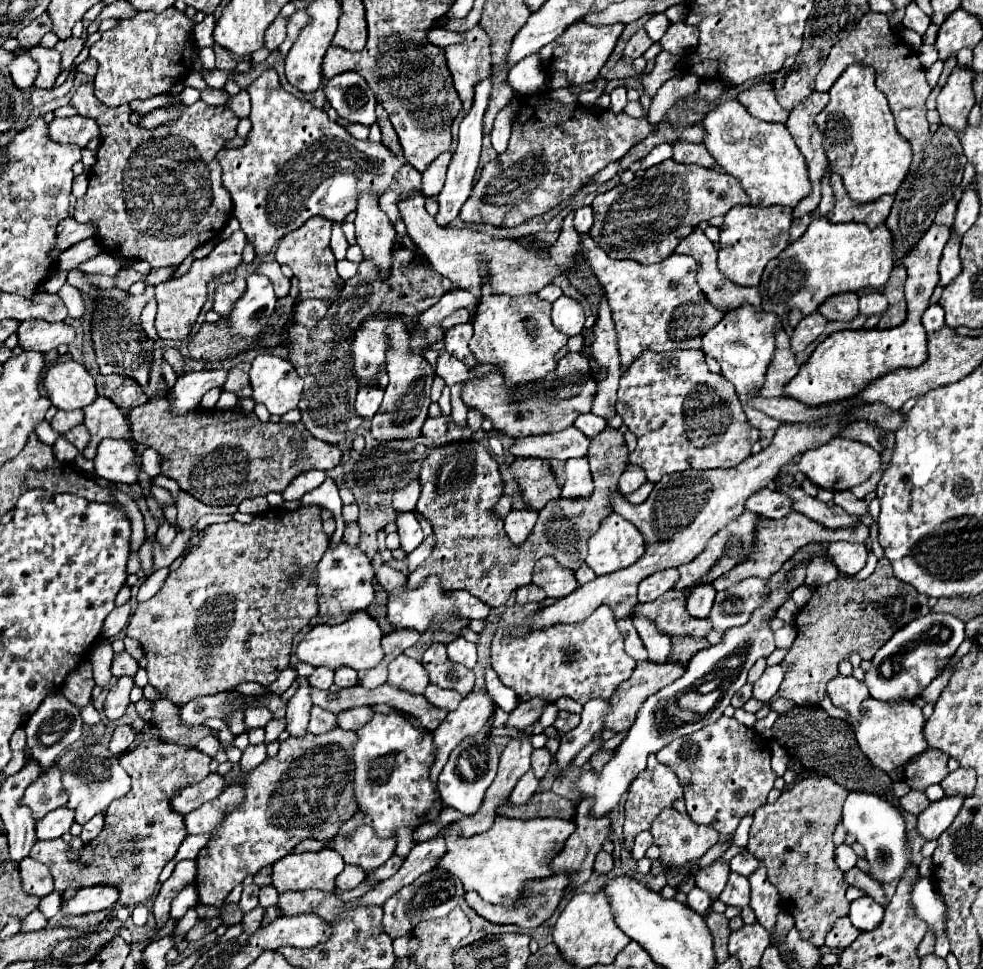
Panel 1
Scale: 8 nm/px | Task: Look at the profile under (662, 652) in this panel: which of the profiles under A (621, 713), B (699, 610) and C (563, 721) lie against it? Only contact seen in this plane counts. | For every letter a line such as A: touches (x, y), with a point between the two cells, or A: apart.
A: touches (657, 663)
B: apart
C: apart

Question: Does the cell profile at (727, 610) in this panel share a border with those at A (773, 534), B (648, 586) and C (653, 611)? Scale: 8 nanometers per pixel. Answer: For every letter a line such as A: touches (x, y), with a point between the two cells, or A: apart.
A: touches (740, 581)
B: apart
C: touches (711, 622)

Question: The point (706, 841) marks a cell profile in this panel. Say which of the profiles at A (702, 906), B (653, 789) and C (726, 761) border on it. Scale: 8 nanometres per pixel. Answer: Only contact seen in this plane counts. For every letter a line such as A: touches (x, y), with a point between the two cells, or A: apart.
A: apart
B: touches (657, 815)
C: touches (704, 824)

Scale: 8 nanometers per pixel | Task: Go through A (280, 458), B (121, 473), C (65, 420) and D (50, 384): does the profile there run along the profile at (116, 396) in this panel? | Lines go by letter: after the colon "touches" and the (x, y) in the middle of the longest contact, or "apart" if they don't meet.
A: touches (142, 404)
B: apart
C: apart
D: touches (95, 385)

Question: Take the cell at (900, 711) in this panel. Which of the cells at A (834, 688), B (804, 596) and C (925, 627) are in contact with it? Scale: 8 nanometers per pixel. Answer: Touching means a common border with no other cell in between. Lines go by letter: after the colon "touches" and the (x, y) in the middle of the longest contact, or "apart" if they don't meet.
A: touches (861, 710)
B: apart
C: touches (890, 701)

